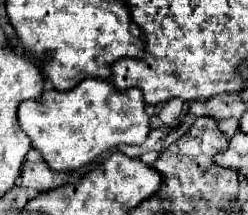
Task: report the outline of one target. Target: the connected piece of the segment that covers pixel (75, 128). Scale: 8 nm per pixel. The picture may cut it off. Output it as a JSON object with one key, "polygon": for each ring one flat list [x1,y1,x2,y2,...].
{"polygon":[[84,78,68,92,50,90,42,98,24,100,18,108,18,120,52,170,74,170,118,144,142,144,150,132,144,106,140,88,118,90,110,80]]}

